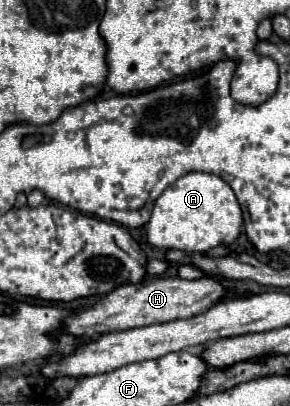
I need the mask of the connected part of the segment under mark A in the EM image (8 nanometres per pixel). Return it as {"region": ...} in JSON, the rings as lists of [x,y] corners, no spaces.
{"region":[[[190,172],[170,184],[154,202],[148,222],[148,242],[156,248],[206,252],[216,246],[232,246],[242,230],[242,210],[232,188],[216,174]]]}

